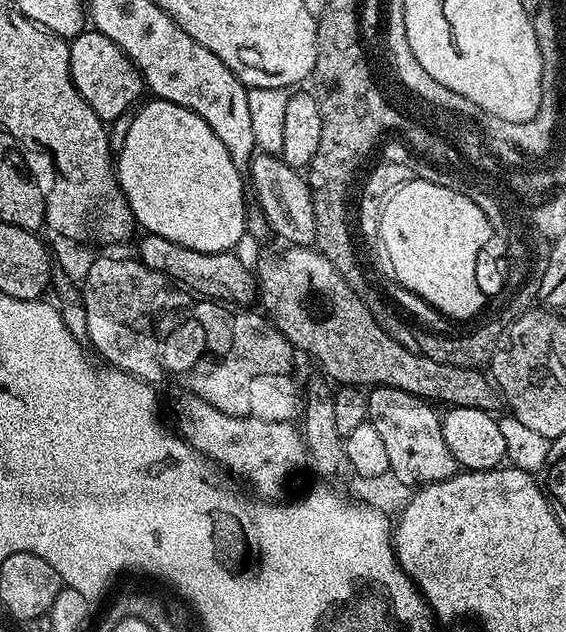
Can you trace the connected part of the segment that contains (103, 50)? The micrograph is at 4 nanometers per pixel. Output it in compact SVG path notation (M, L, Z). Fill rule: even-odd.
M85 31L71 38L68 50L70 75L74 87L82 95L82 99L86 99L86 103L90 103L93 111L106 123L111 123L129 112L141 100L140 92L143 94L146 89L144 79L136 64L120 50L118 43L106 39L106 35L101 33Z

